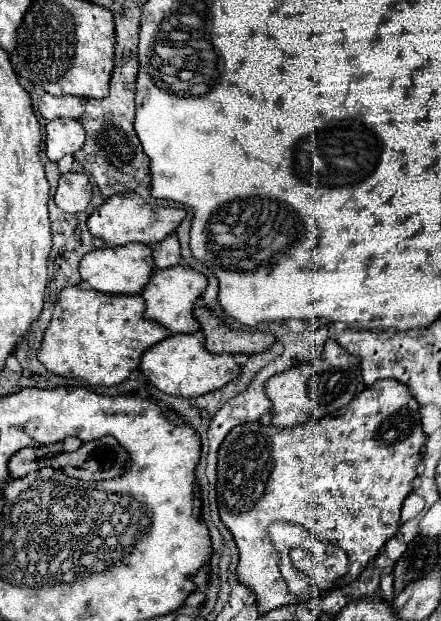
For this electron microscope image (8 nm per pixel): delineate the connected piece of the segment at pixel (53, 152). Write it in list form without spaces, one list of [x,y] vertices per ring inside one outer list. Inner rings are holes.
[[[57,118],[47,122],[47,156],[57,162],[67,154],[75,154],[85,144],[85,130],[79,120]]]

